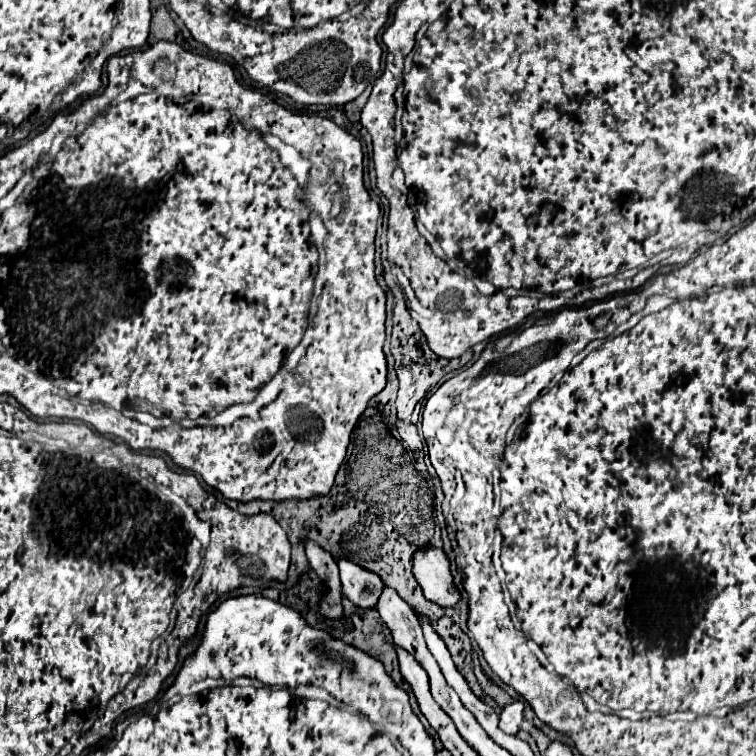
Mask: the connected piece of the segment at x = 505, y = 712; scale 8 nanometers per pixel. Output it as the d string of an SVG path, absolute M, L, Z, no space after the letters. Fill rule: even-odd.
M512 702L512 704L502 708L502 712L500 712L500 728L506 734L516 734L520 730L520 724L524 720L522 710L524 710L522 702Z

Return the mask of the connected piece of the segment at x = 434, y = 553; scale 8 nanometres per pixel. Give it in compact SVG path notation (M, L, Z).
M422 548L414 552L414 578L418 580L424 596L438 606L456 606L460 592L450 574L450 560L442 548Z

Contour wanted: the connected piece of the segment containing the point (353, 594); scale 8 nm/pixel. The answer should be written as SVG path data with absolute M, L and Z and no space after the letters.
M338 560L338 568L344 596L360 608L376 608L384 588L384 582L378 578L378 574L370 574L346 560Z

